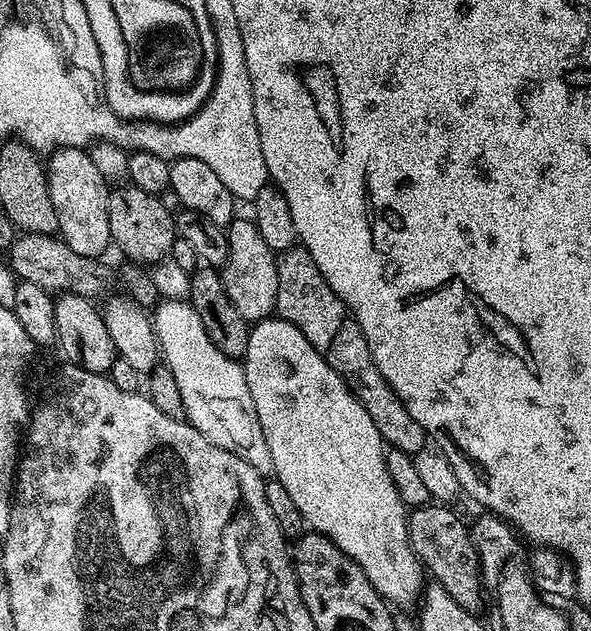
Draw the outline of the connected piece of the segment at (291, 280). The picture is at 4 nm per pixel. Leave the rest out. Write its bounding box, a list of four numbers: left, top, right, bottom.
[276,246,347,354]

